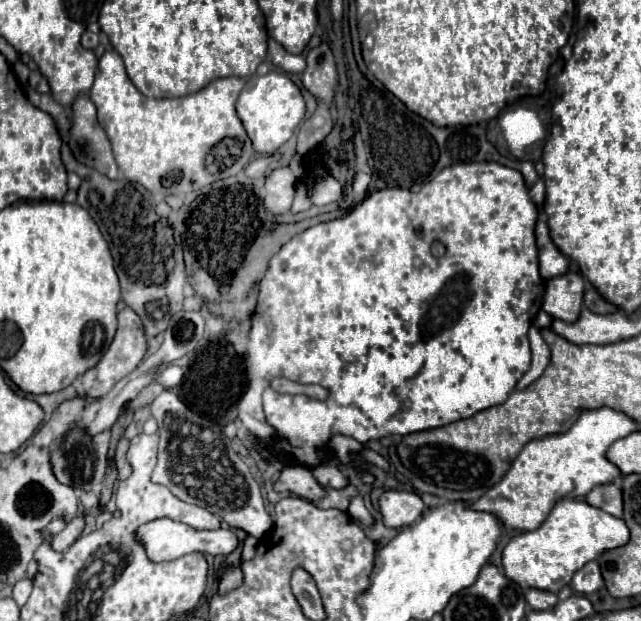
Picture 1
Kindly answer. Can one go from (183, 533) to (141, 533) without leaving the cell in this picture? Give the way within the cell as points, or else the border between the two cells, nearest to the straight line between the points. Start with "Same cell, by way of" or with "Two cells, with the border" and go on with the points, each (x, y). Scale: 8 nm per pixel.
Same cell, by way of (162, 528)

